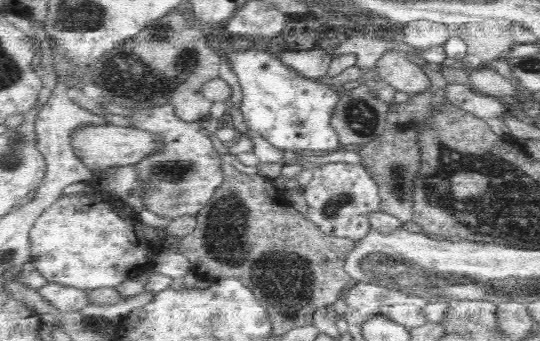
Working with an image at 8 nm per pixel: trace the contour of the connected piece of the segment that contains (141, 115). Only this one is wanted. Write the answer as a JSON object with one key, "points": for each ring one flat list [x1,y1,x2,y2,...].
{"points":[[170,104,128,111,132,113,129,115,131,127,162,138,161,150,149,153,133,165,138,172,136,184,145,189,142,198,145,209,170,221,187,215,197,216,224,181,221,155,216,151,210,134,202,133,207,128,202,122,209,118,188,123,176,116,174,106]]}

